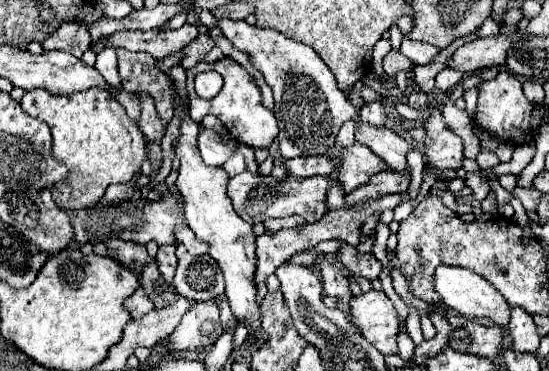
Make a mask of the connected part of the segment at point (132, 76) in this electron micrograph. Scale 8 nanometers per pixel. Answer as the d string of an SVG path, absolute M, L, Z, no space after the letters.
M116 50L118 70L126 92L148 92L154 98L156 110L164 126L172 120L172 82L156 68L156 60L144 52Z

